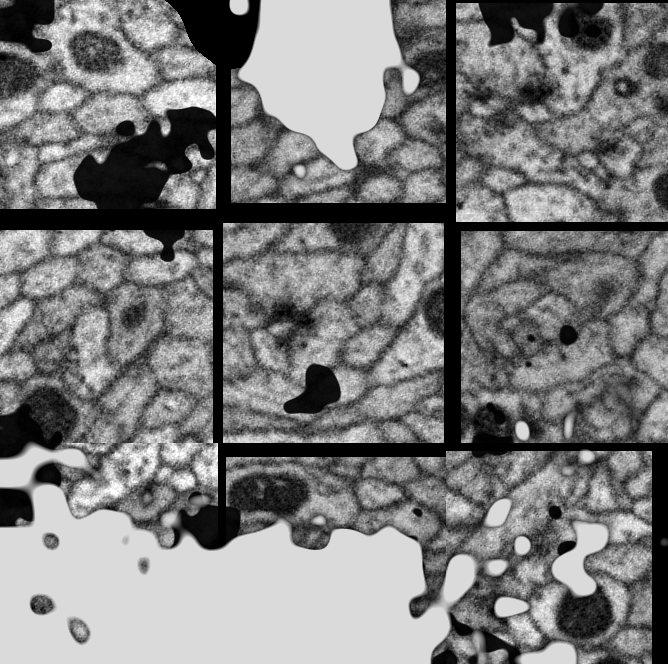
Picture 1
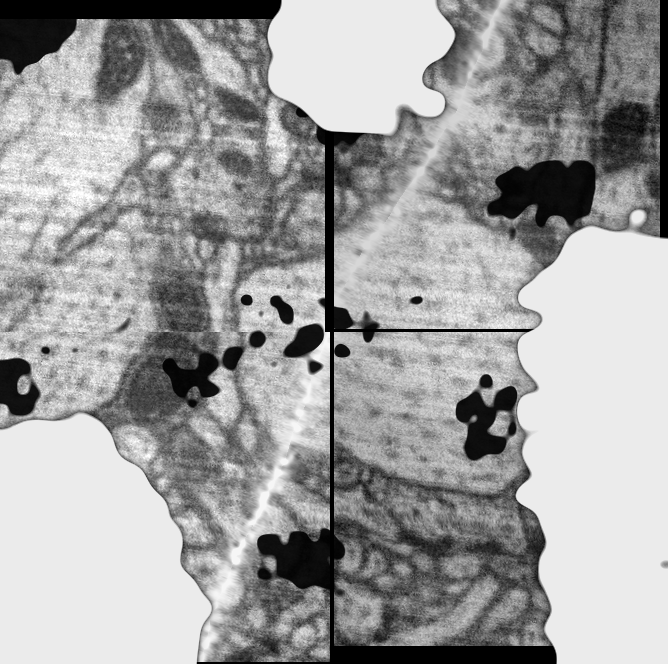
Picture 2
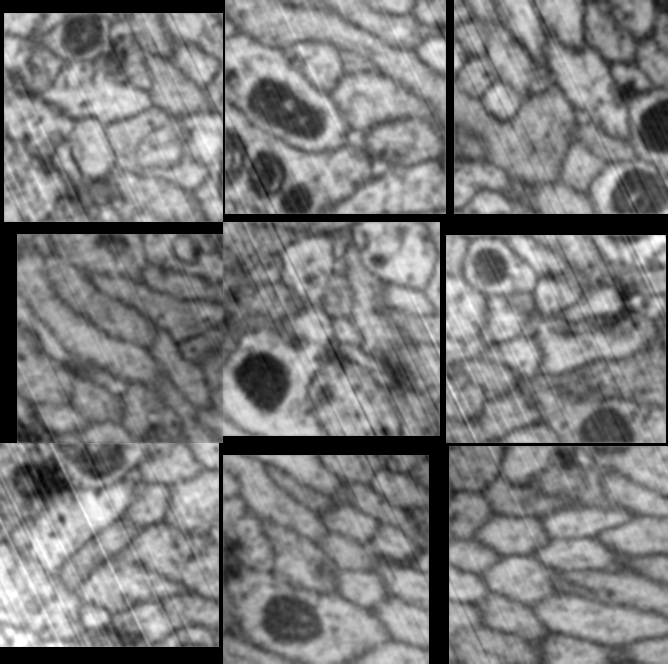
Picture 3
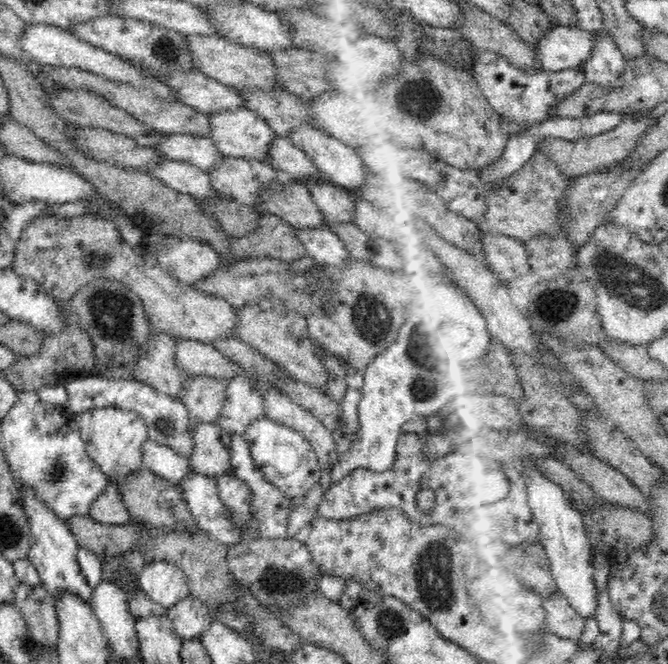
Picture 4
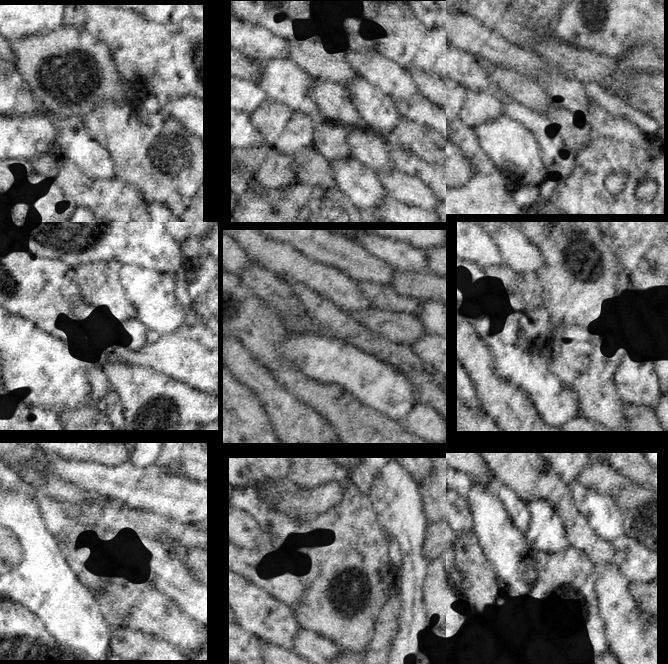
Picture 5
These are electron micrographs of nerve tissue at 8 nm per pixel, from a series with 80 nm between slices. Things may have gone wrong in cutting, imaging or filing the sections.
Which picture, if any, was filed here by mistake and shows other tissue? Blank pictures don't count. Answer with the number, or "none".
2

